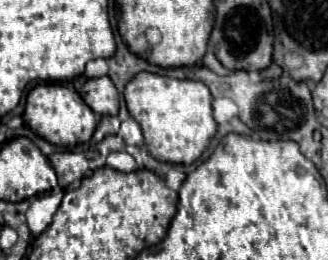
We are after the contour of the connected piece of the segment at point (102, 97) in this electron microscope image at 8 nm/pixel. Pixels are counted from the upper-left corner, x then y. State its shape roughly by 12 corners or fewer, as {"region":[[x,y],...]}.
{"region":[[109,77],[87,79],[79,95],[97,115],[117,115]]}

